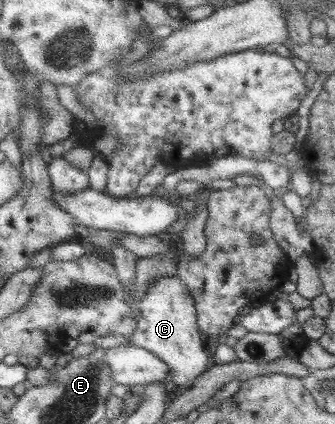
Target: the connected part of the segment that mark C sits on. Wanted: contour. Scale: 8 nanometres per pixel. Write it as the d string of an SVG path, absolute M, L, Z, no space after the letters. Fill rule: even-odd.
M176 276L158 277L145 286L136 326L128 336L136 345L155 354L168 367L168 378L180 388L190 388L193 380L212 363L200 340L192 297Z

